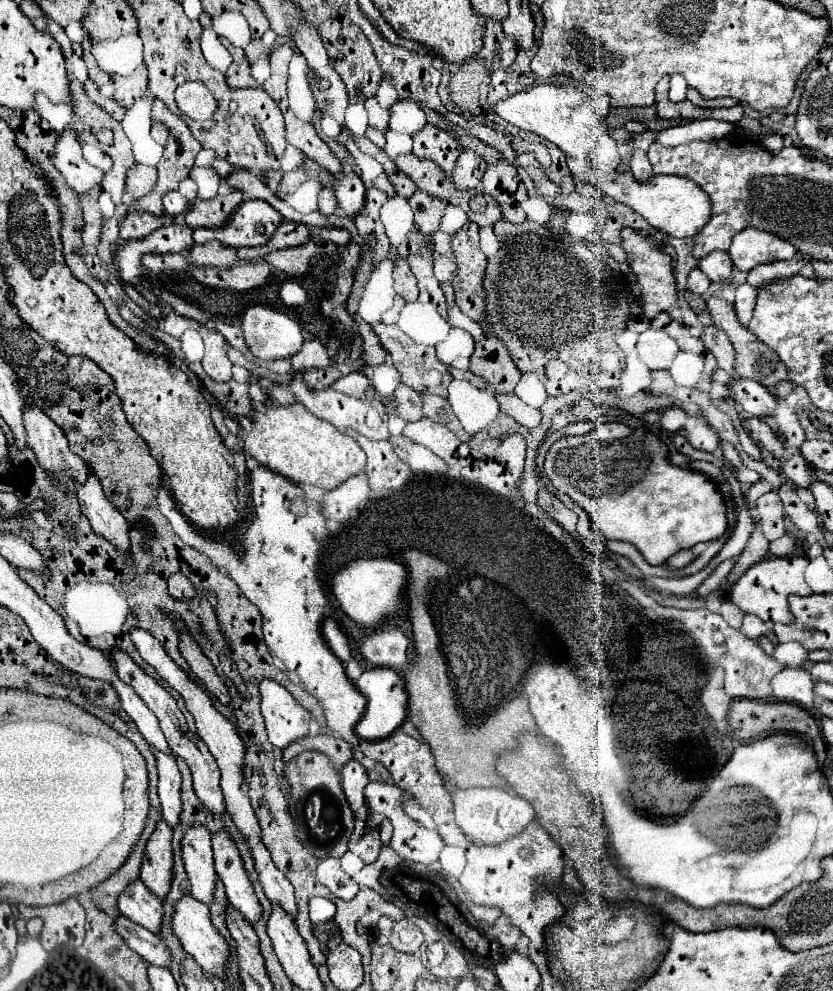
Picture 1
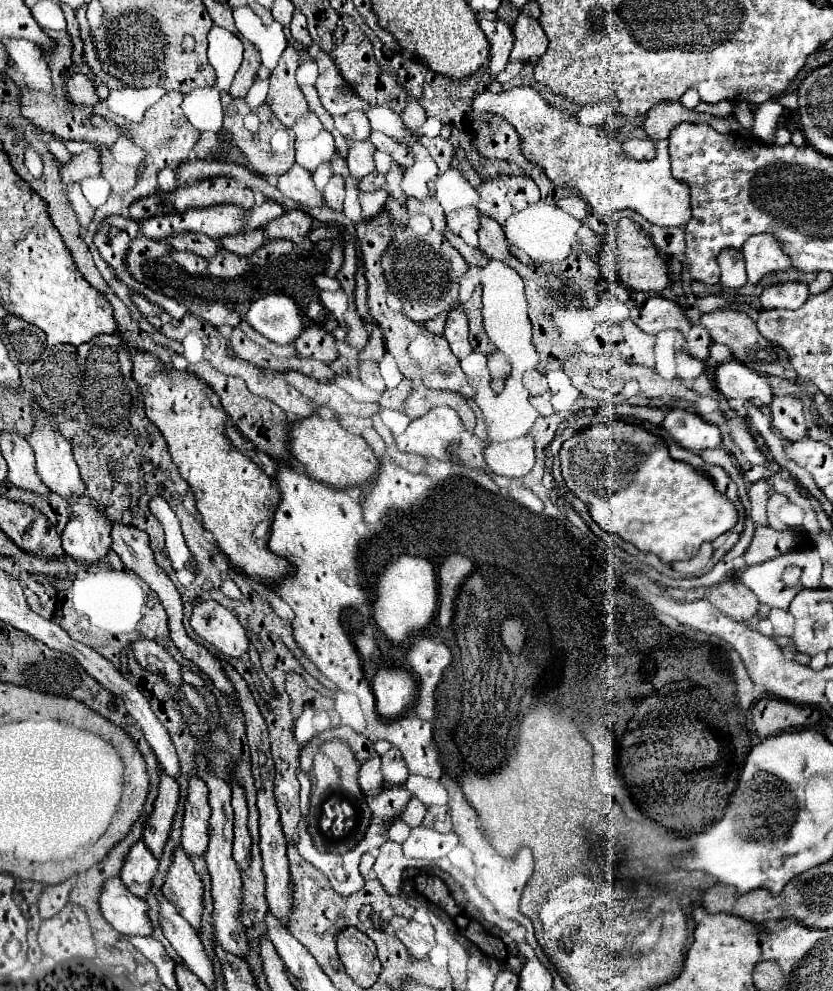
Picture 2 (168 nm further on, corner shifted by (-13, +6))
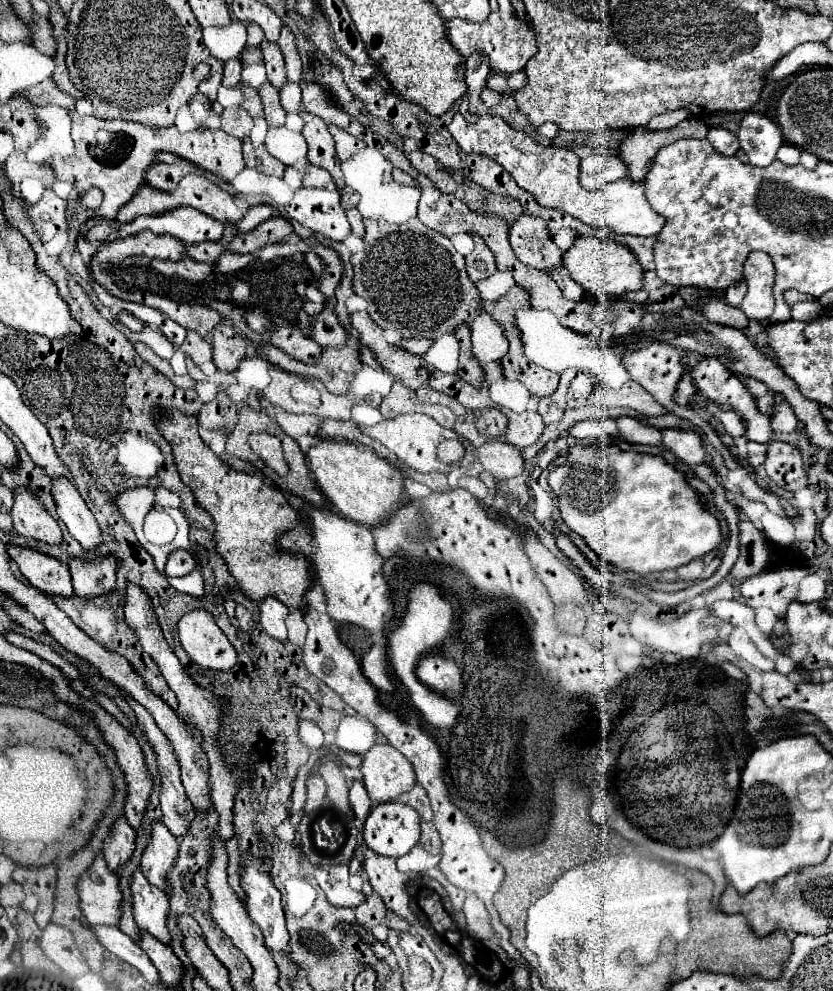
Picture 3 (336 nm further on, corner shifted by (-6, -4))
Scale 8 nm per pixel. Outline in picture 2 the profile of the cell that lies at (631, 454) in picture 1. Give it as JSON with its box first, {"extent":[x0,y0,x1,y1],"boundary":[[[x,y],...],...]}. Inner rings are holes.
{"extent":[560,421,738,563],"boundary":[[[618,421],[582,429],[564,441],[560,449],[560,461],[566,487],[588,505],[590,517],[596,521],[596,525],[608,533],[620,535],[624,541],[630,541],[644,553],[658,555],[666,563],[692,559],[704,541],[714,541],[718,535],[730,531],[738,521],[734,505],[716,491],[714,483],[692,465],[672,459],[664,439],[646,431],[642,425]]]}

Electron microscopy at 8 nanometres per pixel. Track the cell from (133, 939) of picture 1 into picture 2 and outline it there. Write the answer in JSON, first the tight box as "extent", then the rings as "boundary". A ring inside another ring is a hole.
{"extent":[100,877,152,937],"boundary":[[[118,877],[106,881],[100,895],[100,909],[104,919],[122,935],[152,937],[152,921],[148,917],[148,903],[134,897]]]}

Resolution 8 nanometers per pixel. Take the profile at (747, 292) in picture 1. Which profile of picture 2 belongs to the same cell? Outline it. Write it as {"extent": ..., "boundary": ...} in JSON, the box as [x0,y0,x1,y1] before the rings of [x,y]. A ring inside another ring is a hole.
{"extent":[759,281,808,310],"boundary":[[[780,281],[764,287],[759,297],[762,309],[796,310],[808,297],[808,285],[800,281]]]}

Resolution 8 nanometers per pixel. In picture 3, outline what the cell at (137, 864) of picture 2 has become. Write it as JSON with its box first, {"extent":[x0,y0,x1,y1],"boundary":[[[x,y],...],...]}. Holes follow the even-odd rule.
{"extent":[103,815,135,871],"boundary":[[[119,815],[111,827],[111,833],[103,841],[103,857],[111,871],[121,871],[123,863],[135,849],[135,831],[127,823],[125,815]]]}

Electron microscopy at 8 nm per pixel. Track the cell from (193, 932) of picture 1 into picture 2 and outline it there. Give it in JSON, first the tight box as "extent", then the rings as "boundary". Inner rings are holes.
{"extent":[162,849,204,931],"boundary":[[[176,849],[174,863],[166,875],[162,893],[196,931],[202,929],[204,883],[196,875],[184,849]]]}

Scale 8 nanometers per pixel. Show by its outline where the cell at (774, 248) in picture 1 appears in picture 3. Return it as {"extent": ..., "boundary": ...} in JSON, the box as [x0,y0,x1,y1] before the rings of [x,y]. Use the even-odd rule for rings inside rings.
{"extent":[739,251,775,321],"boundary":[[[753,251],[749,255],[745,263],[745,281],[749,285],[749,291],[739,309],[749,319],[755,319],[755,321],[769,319],[775,307],[775,299],[773,299],[775,269],[767,253]]]}

